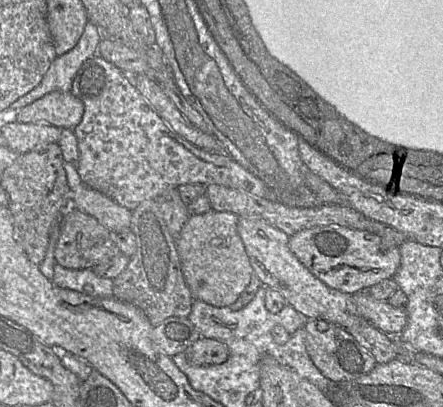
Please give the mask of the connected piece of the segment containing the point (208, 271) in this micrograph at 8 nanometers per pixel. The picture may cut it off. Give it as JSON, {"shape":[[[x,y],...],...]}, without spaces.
{"shape":[[[212,209],[202,215],[190,216],[176,238],[181,269],[194,299],[222,308],[235,303],[251,281],[254,273],[238,234],[239,217],[230,212]]]}

